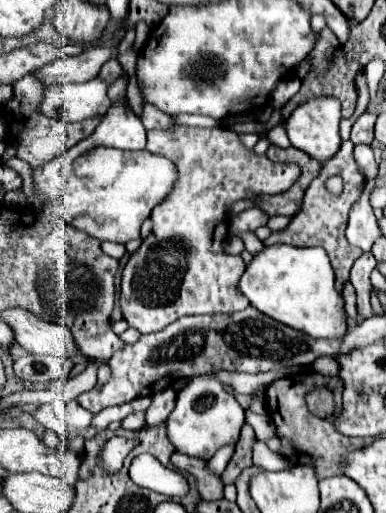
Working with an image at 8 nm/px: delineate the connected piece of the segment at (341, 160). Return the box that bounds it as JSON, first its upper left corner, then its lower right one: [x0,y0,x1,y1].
[264,140,364,292]

